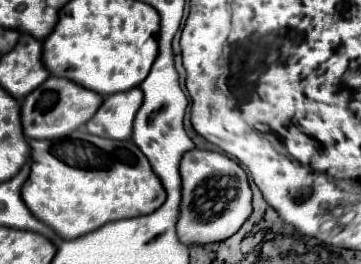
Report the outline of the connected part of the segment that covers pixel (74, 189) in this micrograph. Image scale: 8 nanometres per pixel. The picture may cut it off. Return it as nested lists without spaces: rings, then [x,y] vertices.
[[[31,140],[31,174],[29,180],[21,188],[23,202],[29,206],[33,216],[47,226],[51,226],[61,238],[79,238],[85,236],[107,222],[123,220],[123,218],[135,218],[143,214],[155,212],[165,202],[165,188],[157,174],[151,170],[145,154],[137,150],[137,146],[127,142],[109,142],[105,144],[89,144],[85,140]]]

